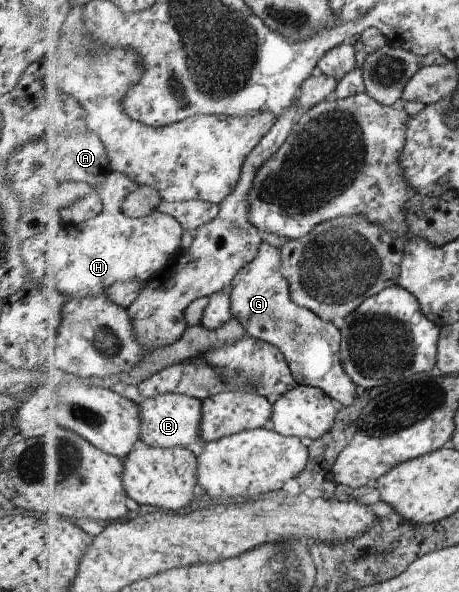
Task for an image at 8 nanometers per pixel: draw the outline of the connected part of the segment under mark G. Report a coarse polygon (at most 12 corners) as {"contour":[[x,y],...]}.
{"contour":[[261,244],[228,290],[232,318],[281,348],[299,385],[341,406],[361,391],[341,329],[296,304]]}

